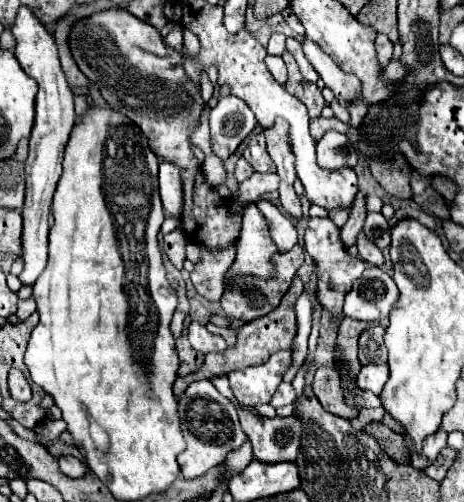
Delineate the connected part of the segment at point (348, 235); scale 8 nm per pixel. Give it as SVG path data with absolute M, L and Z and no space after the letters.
M358 192L356 200L352 204L352 210L350 210L350 218L348 218L346 226L340 230L344 246L354 246L356 244L356 236L360 234L360 230L364 226L366 214L368 214L366 212L366 196L362 192Z

